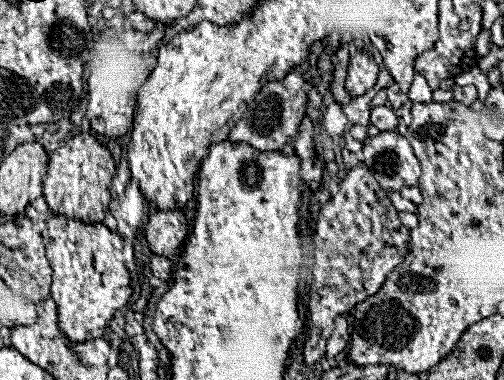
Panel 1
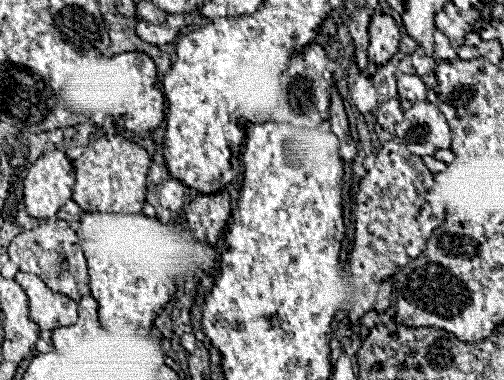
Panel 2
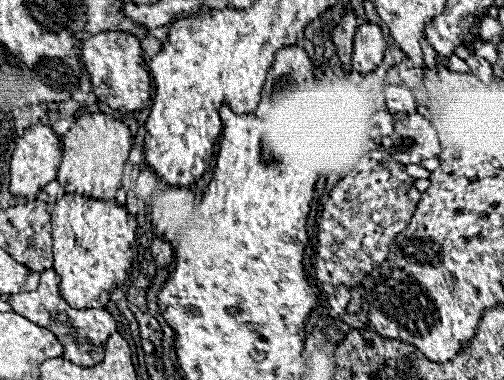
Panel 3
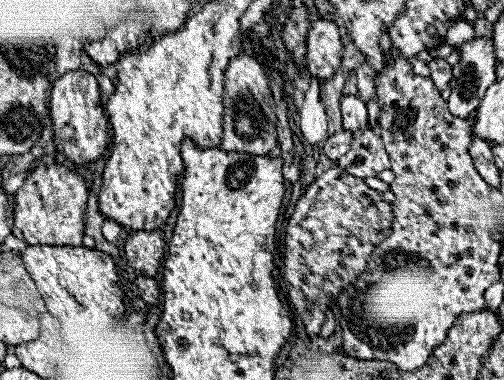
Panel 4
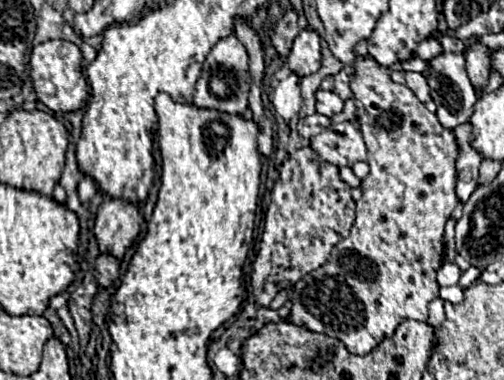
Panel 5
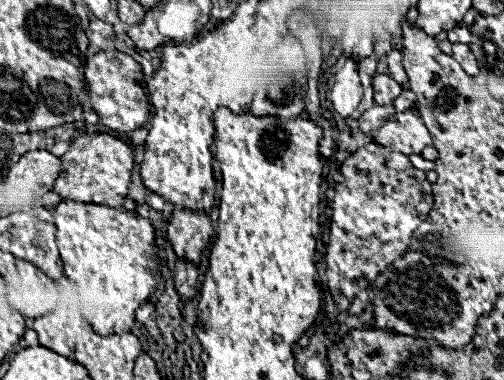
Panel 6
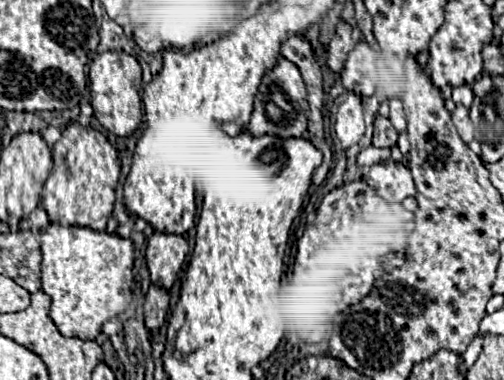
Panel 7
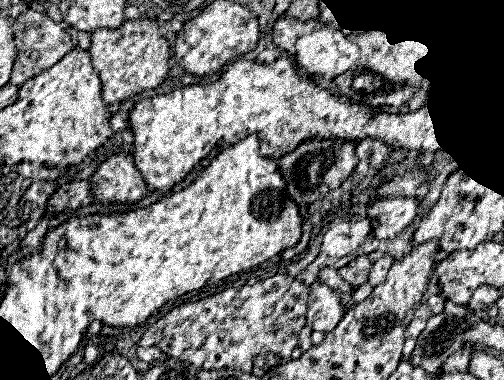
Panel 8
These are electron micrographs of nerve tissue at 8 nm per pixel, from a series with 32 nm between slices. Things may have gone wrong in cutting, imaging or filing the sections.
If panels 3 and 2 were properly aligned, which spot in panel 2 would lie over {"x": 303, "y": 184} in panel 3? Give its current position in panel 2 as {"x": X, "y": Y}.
{"x": 333, "y": 177}

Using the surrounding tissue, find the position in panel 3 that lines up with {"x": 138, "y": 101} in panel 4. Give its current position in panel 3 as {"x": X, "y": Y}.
{"x": 187, "y": 60}

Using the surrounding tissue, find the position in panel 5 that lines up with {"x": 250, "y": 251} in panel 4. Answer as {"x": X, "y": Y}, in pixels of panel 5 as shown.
{"x": 228, "y": 244}

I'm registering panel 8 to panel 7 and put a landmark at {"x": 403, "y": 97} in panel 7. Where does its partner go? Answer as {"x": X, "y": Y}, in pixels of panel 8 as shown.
{"x": 396, "y": 264}

